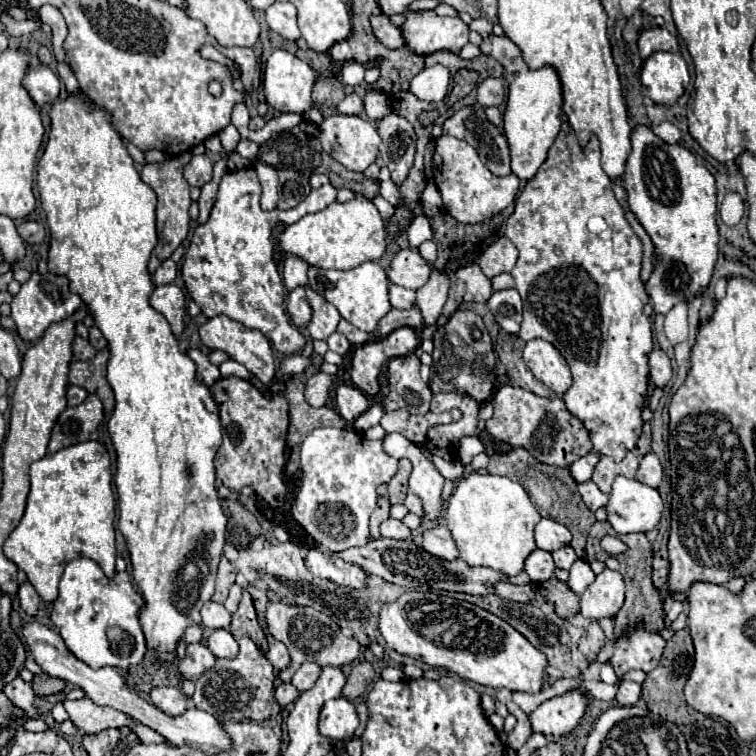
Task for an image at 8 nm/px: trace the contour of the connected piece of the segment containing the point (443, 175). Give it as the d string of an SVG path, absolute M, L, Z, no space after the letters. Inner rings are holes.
M441 135L435 143L437 143L433 155L435 185L443 197L447 213L453 219L457 219L459 223L481 223L515 201L519 189L519 179L515 175L507 175L507 177L493 175L481 163L477 151L469 143L463 143L455 137Z

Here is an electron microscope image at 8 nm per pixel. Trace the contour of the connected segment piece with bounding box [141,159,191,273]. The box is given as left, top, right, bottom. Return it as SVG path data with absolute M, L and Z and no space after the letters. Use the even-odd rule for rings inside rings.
M169 159L165 163L145 163L141 169L141 179L153 187L153 191L159 197L157 203L157 235L159 235L159 243L151 253L151 261L149 261L149 271L153 273L165 259L171 257L171 253L183 243L183 239L189 233L189 205L191 205L191 197L189 197L189 183L183 177L183 165L177 159Z

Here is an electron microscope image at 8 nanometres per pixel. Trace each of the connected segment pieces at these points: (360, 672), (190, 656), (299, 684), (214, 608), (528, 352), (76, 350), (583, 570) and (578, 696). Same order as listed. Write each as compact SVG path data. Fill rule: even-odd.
M367 661L355 663L351 669L351 675L347 677L347 685L343 687L343 695L351 701L363 697L365 689L371 685L373 677L375 677L375 669L371 663L367 663Z
M193 643L187 647L187 657L179 661L179 671L185 679L197 681L199 675L211 669L213 665L215 665L215 655L203 643Z
M303 663L303 667L299 667L299 671L295 671L291 683L299 689L299 691L307 691L315 685L315 681L321 675L321 667L317 663Z
M207 601L201 607L201 617L203 617L201 625L207 629L229 629L231 623L231 613L223 605L213 601Z
M543 339L529 341L523 349L523 361L533 375L557 395L563 395L571 387L571 371L551 343Z
M81 337L73 339L73 359L87 361L87 359L93 359L95 353L97 351L91 347L91 343L87 339L81 339Z
M577 559L577 561L573 563L573 567L569 569L569 573L571 573L571 577L569 577L567 585L569 585L577 595L581 595L581 593L595 581L593 569L591 569L589 563L583 561L583 559Z
M571 691L561 697L553 697L541 703L531 715L531 729L533 733L543 733L547 737L563 737L567 735L579 719L585 715L587 709L587 695L581 691Z

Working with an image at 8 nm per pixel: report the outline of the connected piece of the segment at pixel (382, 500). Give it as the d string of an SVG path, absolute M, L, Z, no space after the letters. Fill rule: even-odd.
M381 483L377 487L377 507L371 513L371 537L379 537L379 523L389 517L389 499L387 499L387 487Z

